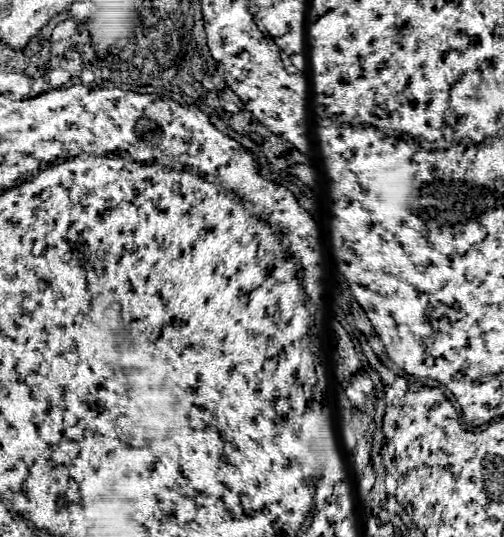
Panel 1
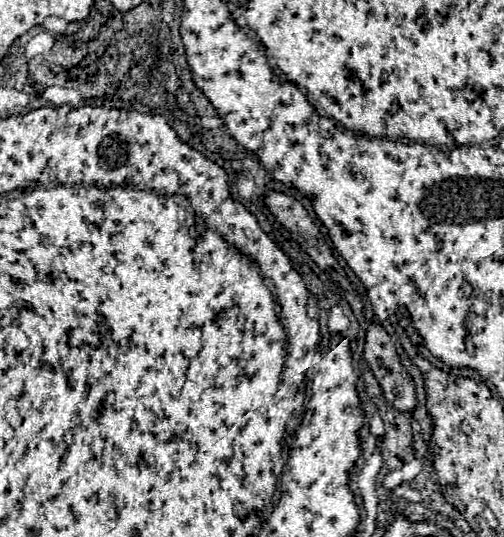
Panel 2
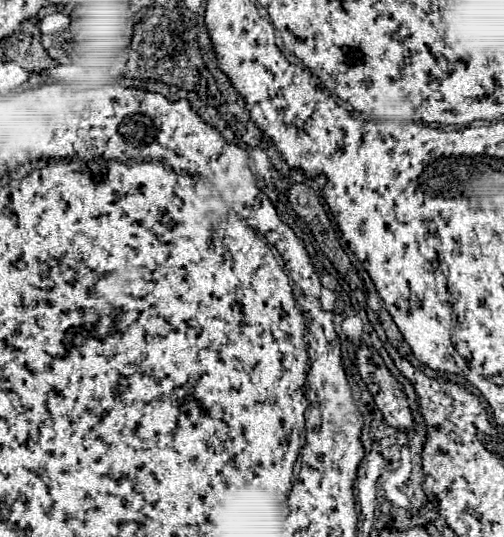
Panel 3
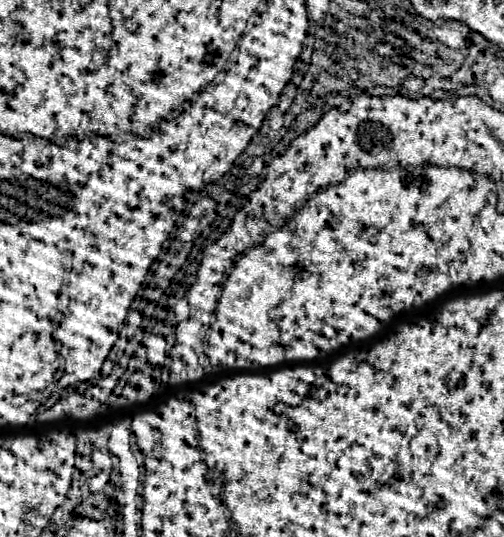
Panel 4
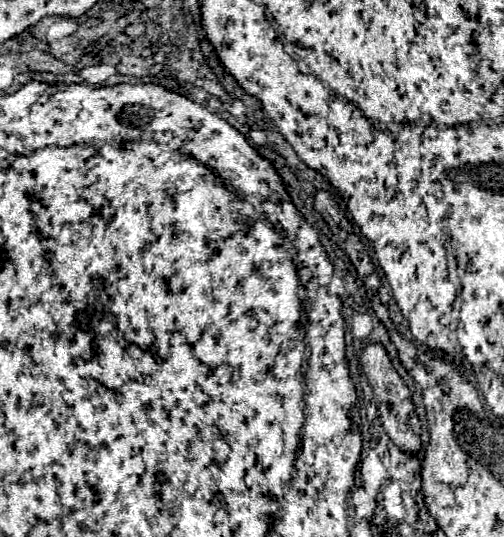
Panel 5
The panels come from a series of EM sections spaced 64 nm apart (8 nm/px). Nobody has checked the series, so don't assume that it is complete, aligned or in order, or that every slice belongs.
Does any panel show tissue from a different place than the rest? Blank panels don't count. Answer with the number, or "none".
none

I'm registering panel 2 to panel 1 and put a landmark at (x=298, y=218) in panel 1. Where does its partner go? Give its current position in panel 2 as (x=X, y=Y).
(x=261, y=249)

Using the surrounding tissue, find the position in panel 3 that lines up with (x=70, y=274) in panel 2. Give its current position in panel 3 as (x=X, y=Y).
(x=82, y=266)

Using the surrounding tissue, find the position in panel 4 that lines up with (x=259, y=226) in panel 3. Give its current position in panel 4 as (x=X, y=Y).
(x=255, y=241)

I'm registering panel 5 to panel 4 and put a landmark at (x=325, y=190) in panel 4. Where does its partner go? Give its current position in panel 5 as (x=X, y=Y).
(x=185, y=161)

